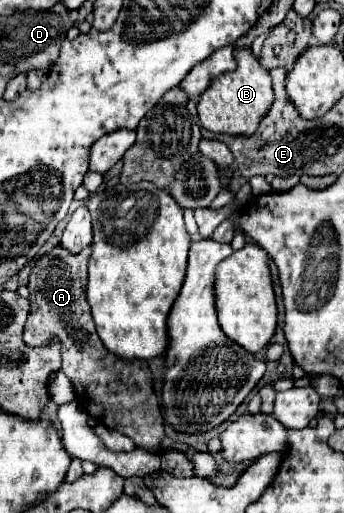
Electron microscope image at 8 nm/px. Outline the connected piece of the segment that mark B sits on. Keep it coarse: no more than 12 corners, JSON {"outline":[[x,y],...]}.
{"outline":[[249,48],[197,102],[209,132],[251,136],[273,104]]}

